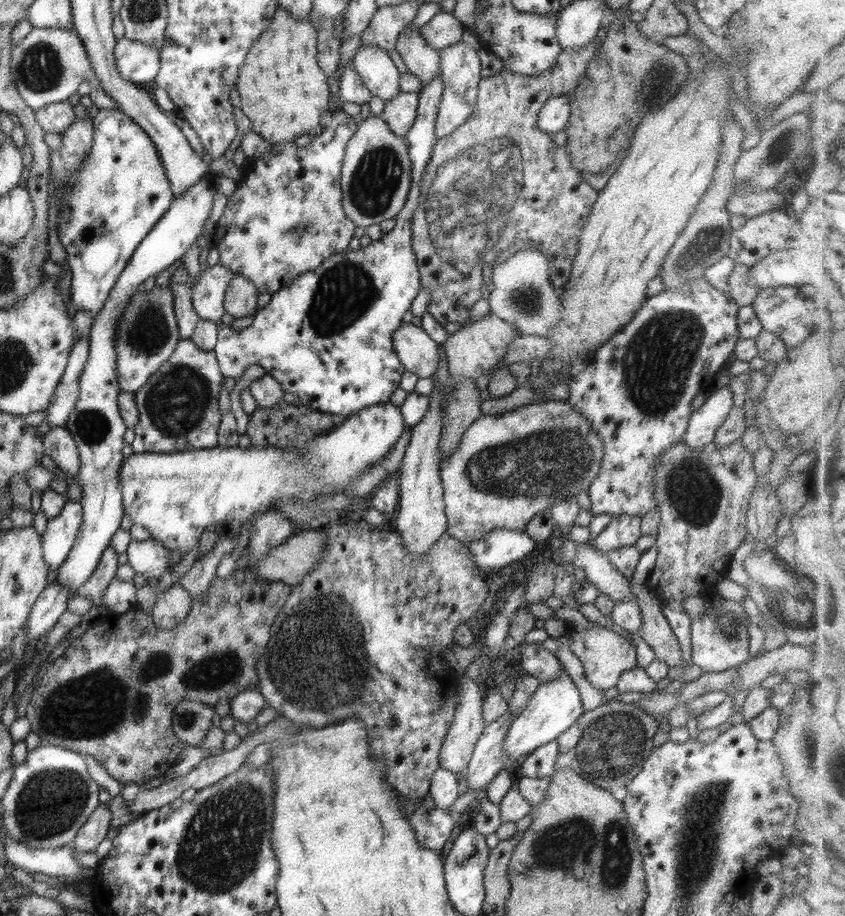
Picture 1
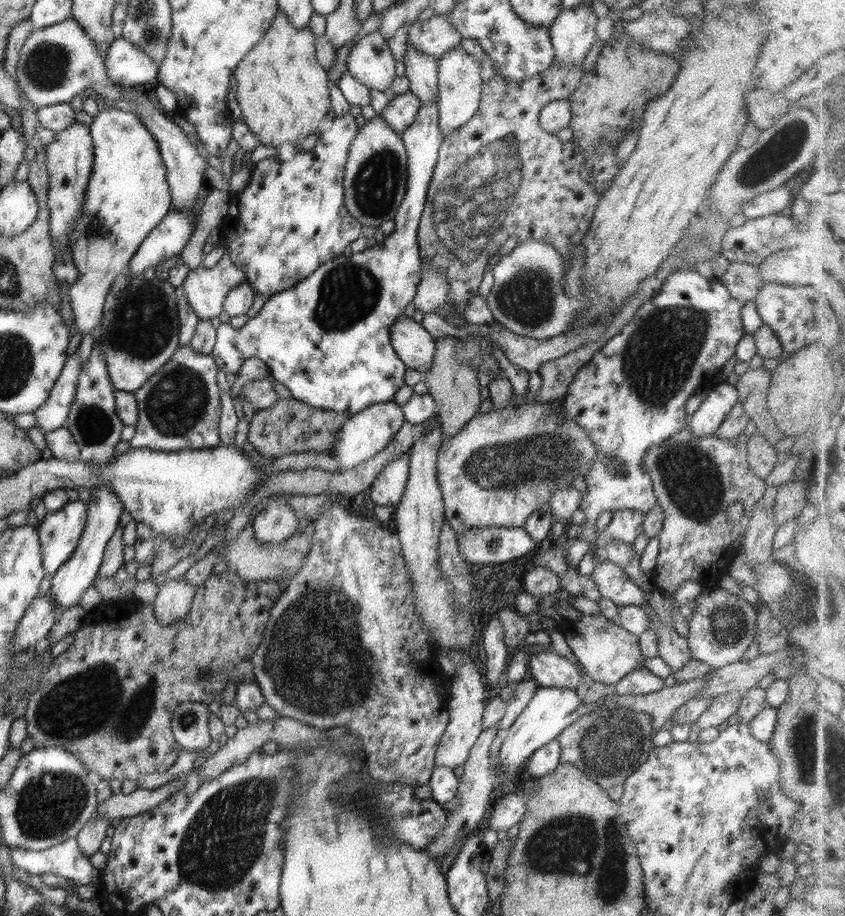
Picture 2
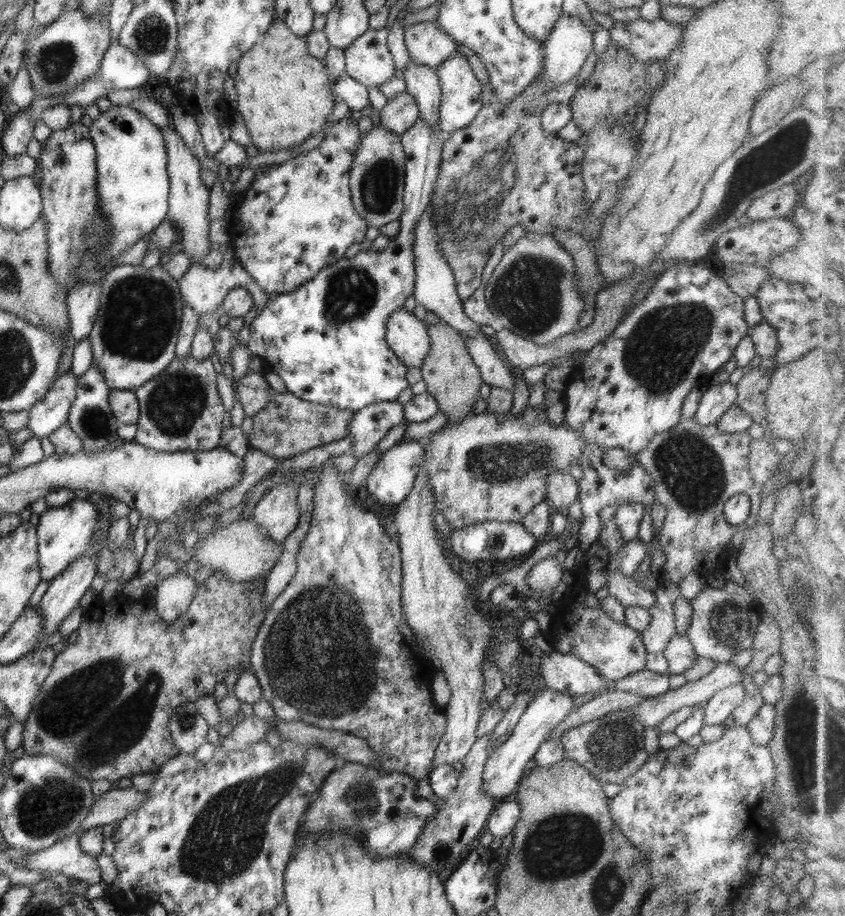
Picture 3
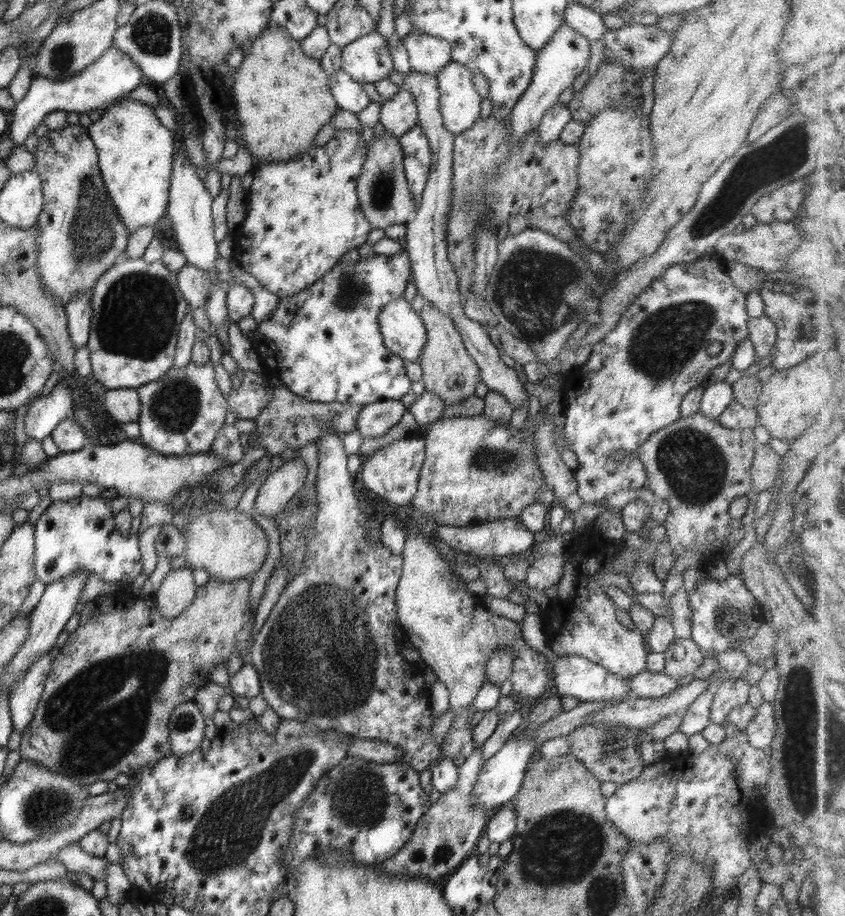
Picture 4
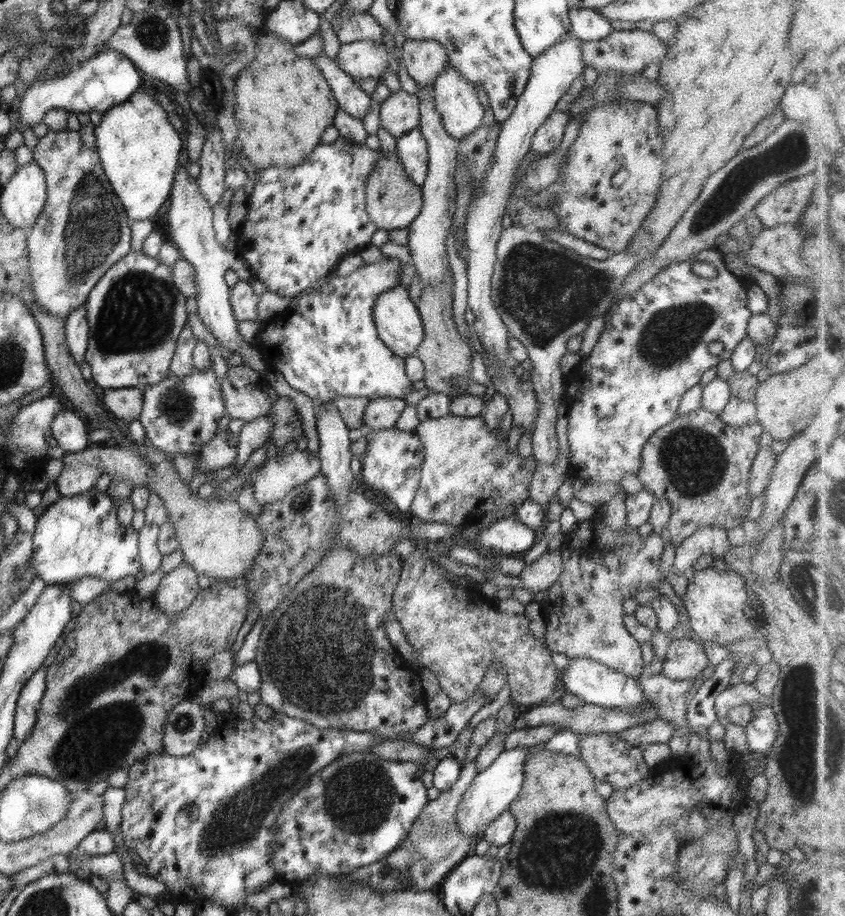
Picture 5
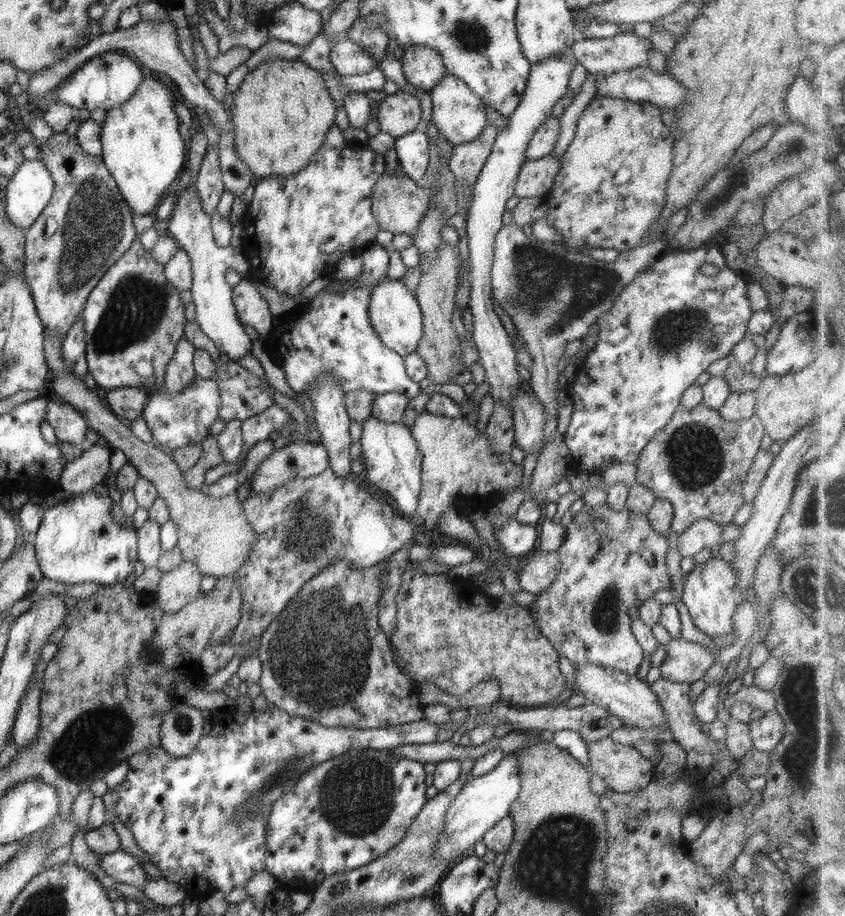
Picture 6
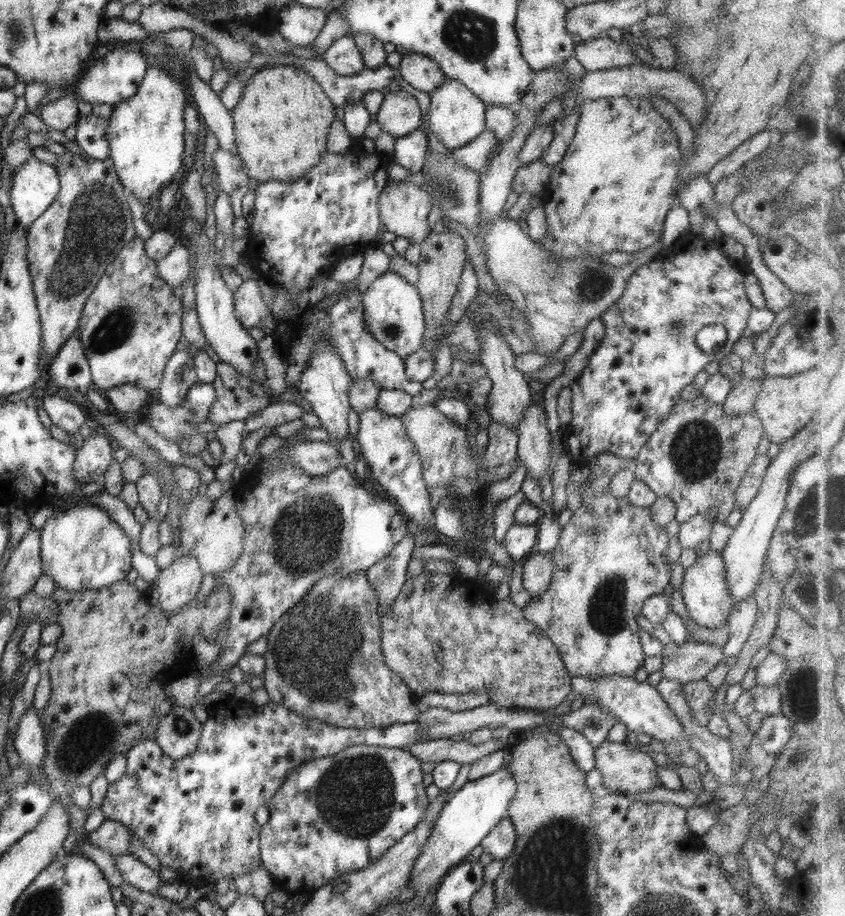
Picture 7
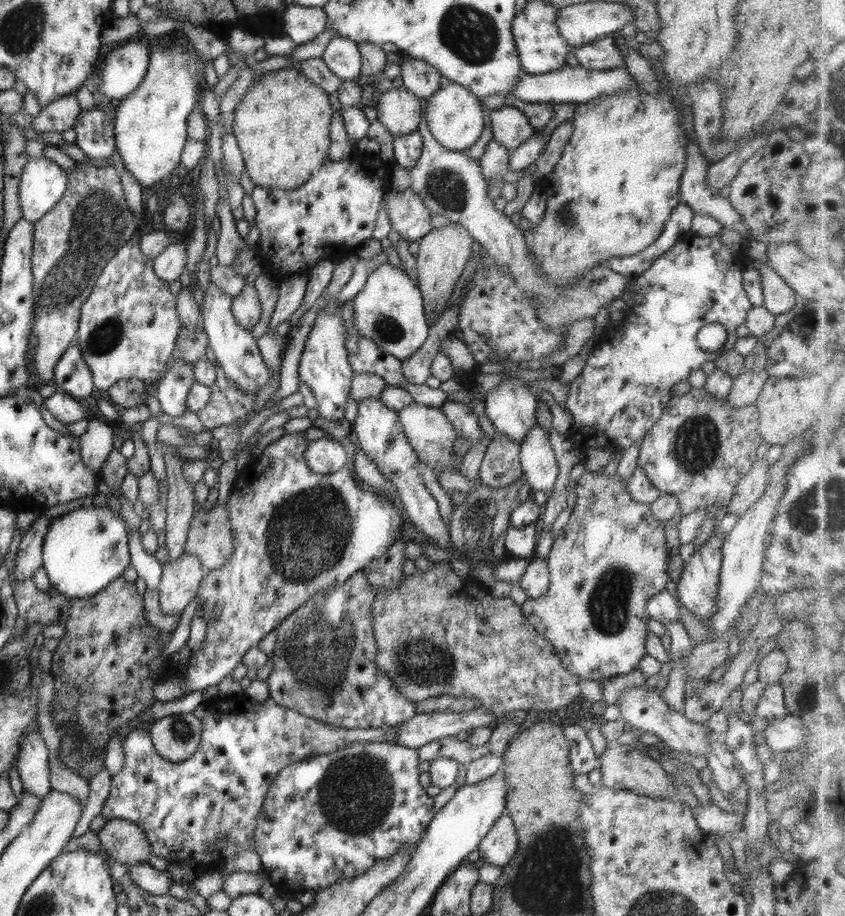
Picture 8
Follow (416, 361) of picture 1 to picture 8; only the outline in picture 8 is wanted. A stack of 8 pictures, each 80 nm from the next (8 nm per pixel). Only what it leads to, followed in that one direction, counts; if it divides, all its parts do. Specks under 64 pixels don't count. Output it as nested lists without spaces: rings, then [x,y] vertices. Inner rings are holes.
[[[389,261],[377,266],[369,273],[365,285],[356,294],[351,305],[354,311],[354,328],[358,329],[359,334],[373,340],[378,346],[401,361],[410,358],[427,339],[430,325],[425,316],[423,296],[417,281],[412,280],[406,271],[390,265]]]

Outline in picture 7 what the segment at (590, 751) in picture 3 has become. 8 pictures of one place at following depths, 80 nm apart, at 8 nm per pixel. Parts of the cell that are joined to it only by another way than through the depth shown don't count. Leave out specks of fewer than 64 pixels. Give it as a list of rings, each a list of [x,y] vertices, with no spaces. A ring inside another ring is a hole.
[[[606,740],[595,748],[594,756],[595,768],[602,773],[608,791],[633,795],[661,786],[650,754],[626,742]]]

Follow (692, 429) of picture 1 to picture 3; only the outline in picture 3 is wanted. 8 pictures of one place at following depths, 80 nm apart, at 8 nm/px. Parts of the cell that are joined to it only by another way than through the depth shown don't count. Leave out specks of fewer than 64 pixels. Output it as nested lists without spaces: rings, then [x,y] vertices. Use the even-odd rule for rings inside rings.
[[[730,382],[714,385],[700,399],[693,416],[698,424],[716,424],[726,411],[735,404],[737,388]]]

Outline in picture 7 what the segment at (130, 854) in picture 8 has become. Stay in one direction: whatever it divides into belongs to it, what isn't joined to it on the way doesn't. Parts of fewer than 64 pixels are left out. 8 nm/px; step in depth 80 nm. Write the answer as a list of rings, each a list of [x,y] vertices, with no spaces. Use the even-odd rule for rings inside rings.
[[[115,820],[105,821],[96,830],[87,833],[87,839],[108,854],[128,854],[130,830],[121,822]]]

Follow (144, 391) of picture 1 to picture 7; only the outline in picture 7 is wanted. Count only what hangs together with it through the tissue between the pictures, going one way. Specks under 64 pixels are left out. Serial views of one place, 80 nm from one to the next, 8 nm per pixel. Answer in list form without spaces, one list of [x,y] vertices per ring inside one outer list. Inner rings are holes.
[[[196,383],[186,393],[186,398],[177,406],[170,407],[162,404],[160,407],[152,399],[141,418],[152,426],[160,436],[179,442],[196,434],[195,424],[206,422],[216,398],[212,383]]]

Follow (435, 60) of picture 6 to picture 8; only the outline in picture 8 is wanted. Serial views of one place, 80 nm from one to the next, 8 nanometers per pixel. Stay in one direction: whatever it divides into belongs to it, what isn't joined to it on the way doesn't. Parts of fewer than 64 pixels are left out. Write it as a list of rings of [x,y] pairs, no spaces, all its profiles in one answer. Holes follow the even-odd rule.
[[[410,57],[406,62],[401,62],[400,78],[404,87],[417,98],[428,100],[443,85],[444,78],[430,64],[423,60]]]

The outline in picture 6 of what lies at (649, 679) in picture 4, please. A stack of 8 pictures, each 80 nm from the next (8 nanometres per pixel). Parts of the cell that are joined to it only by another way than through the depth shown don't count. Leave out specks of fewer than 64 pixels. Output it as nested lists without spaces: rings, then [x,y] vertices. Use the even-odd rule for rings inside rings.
[[[662,678],[661,680],[656,680],[656,682],[652,682],[649,685],[652,692],[656,693],[658,702],[663,710],[663,714],[665,714],[667,726],[673,734],[673,740],[678,742],[687,751],[695,749],[695,751],[698,752],[711,752],[714,758],[714,753],[718,752],[716,743],[719,743],[719,741],[708,737],[708,735],[705,735],[702,731],[700,731],[702,724],[694,716],[693,704],[688,694],[691,684],[671,682],[670,680]]]

